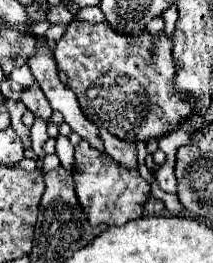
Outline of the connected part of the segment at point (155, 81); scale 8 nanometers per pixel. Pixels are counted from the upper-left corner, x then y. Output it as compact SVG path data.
M73 20L65 36L57 42L55 60L57 60L58 69L67 74L67 84L75 90L79 106L83 108L85 116L91 122L107 128L117 138L133 142L133 140L149 140L149 138L159 138L163 134L169 134L171 130L177 128L179 120L189 116L189 112L193 110L193 102L181 100L181 94L173 90L175 62L171 58L171 48L173 48L171 40L163 34L159 36L157 42L153 42L149 32L141 34L139 40L131 40L129 36L121 36L115 30L109 30L105 22L89 24L89 22Z

